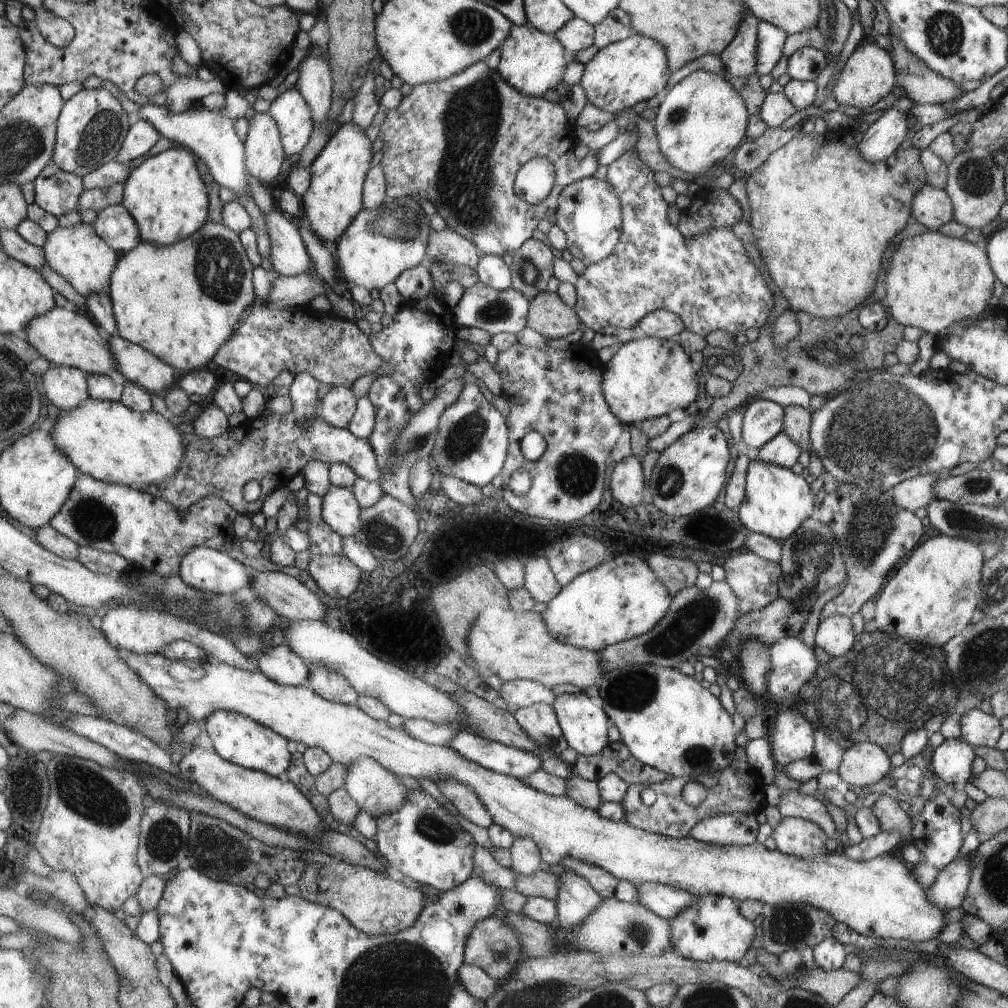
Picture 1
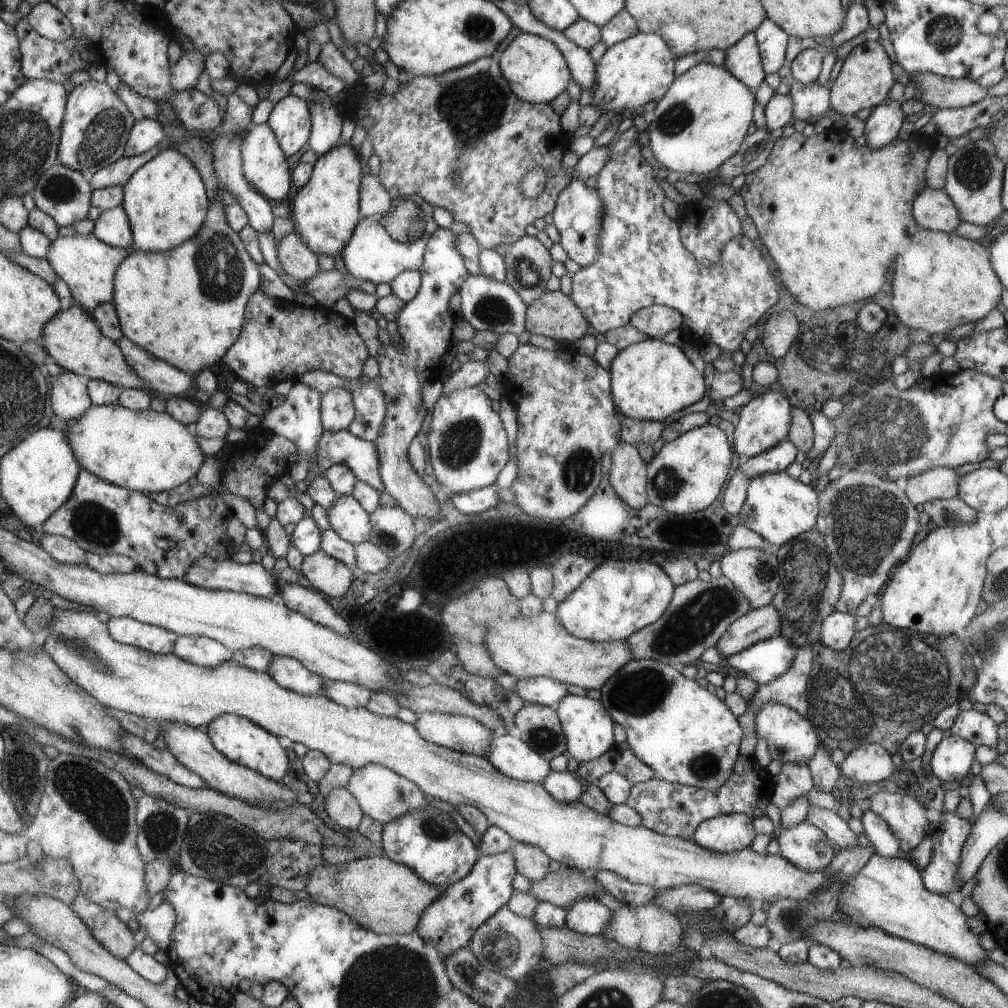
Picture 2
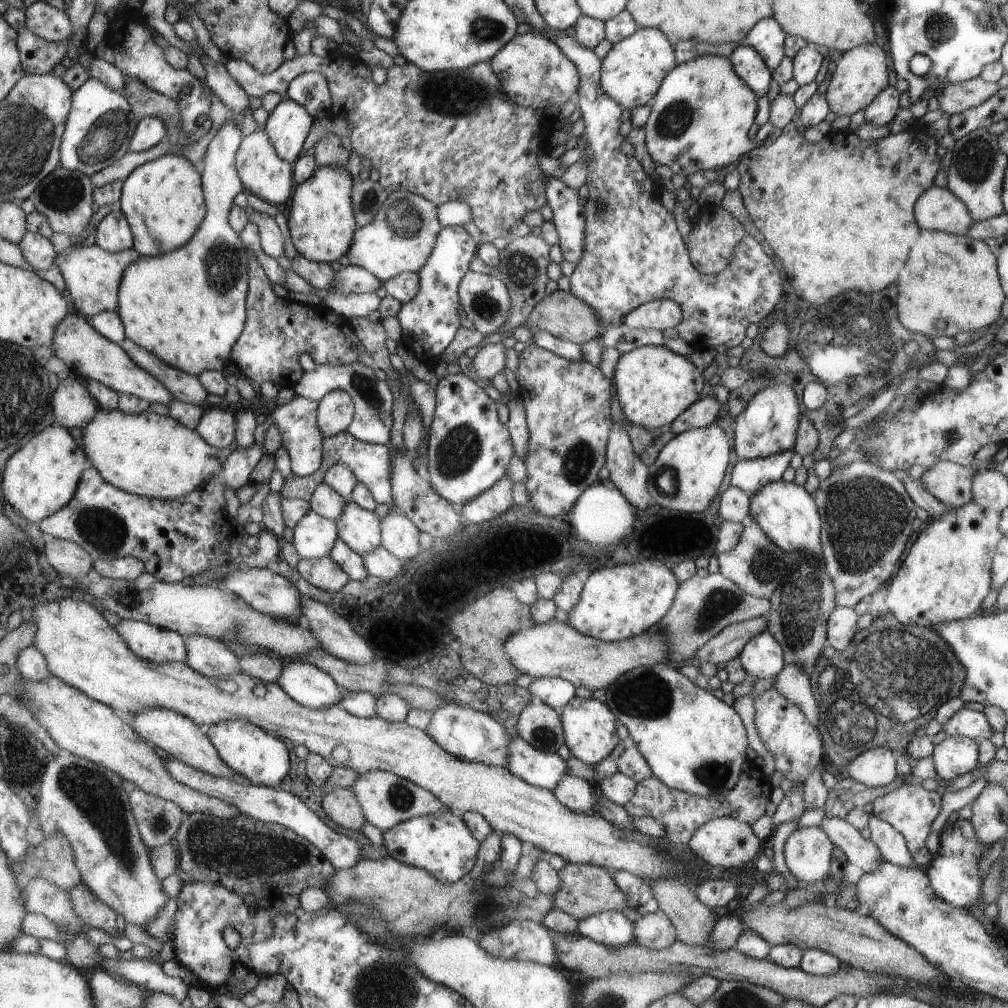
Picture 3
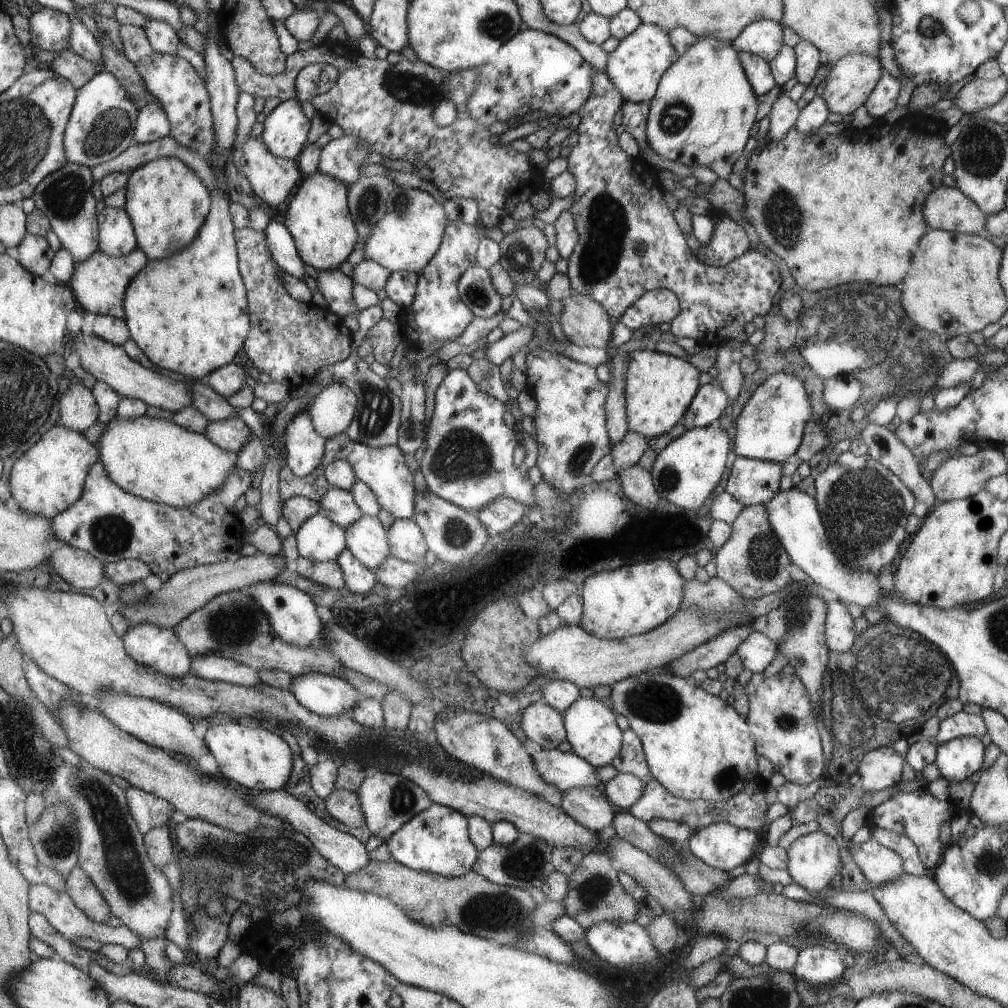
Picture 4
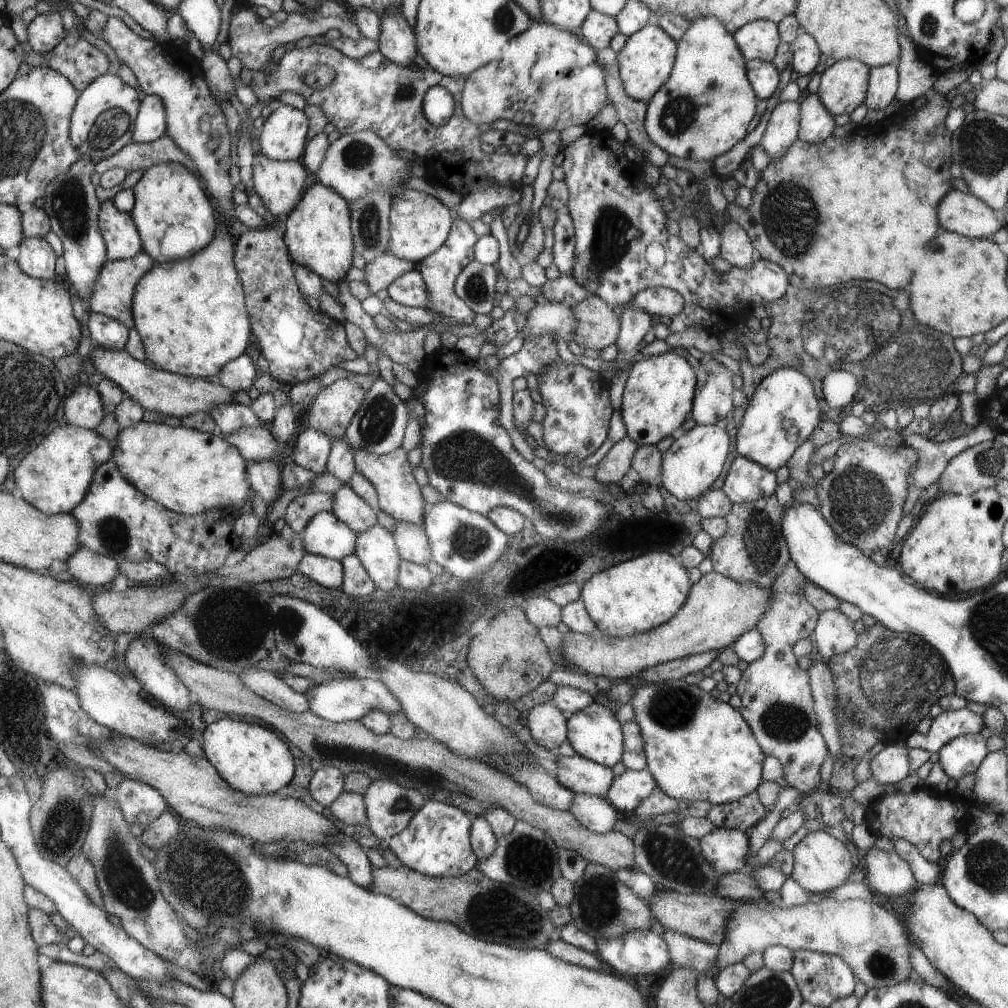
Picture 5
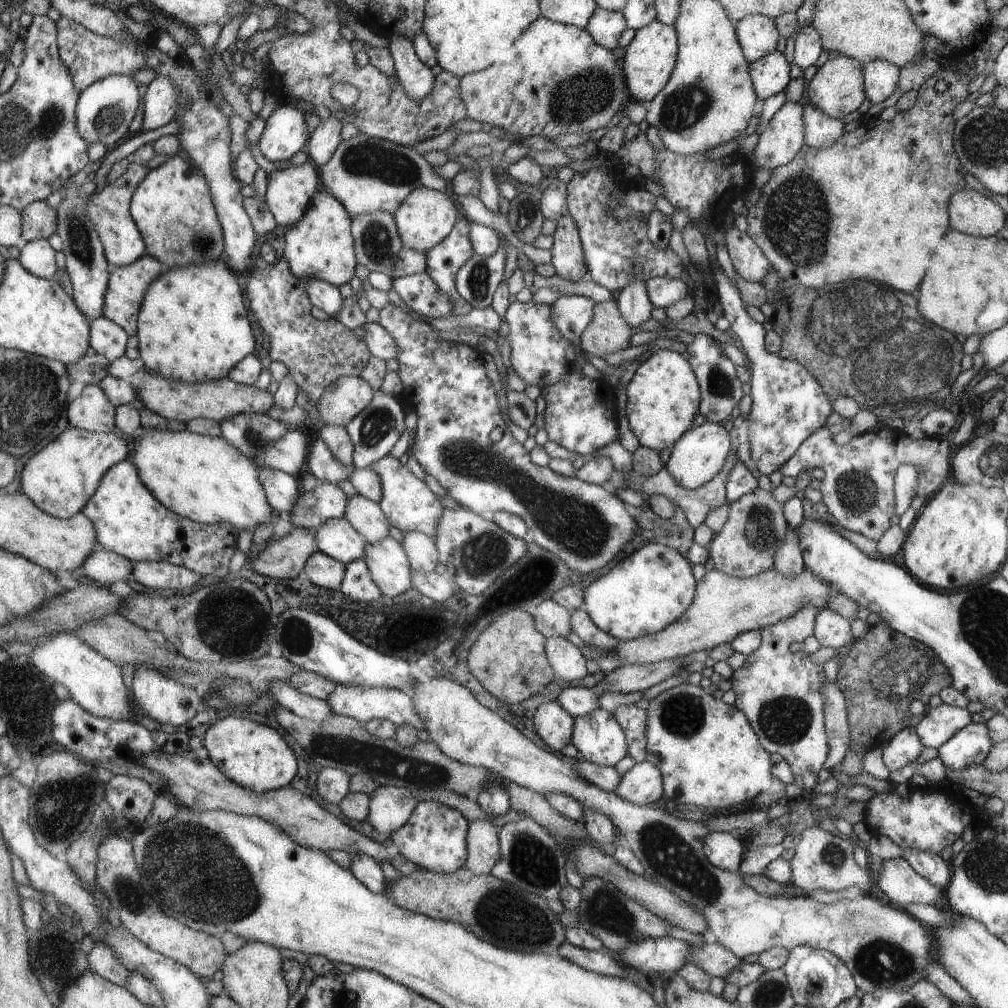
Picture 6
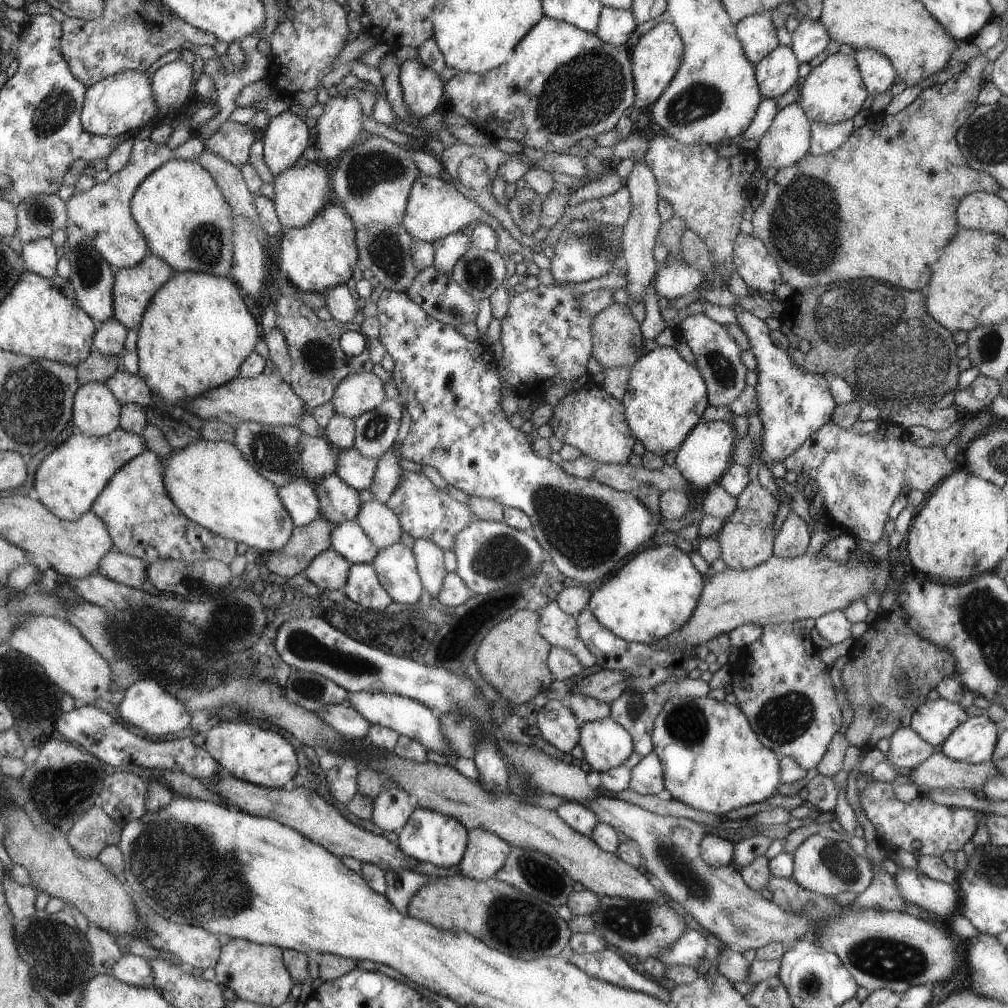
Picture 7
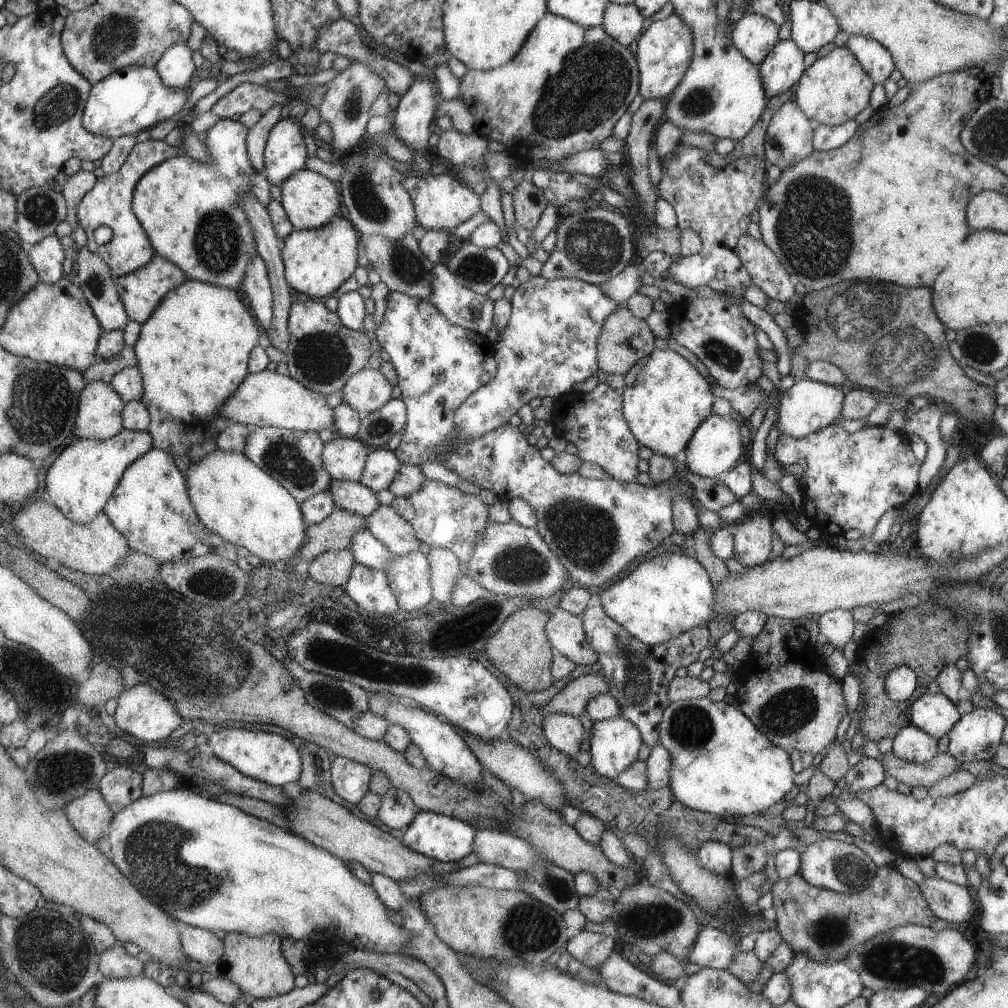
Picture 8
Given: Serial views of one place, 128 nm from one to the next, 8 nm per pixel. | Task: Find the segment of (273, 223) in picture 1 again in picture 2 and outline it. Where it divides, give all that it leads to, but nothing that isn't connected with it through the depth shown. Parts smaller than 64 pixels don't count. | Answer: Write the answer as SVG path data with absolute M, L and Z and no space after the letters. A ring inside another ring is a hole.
M294 232L278 242L277 255L286 274L301 282L313 279L321 271L318 255L310 252Z

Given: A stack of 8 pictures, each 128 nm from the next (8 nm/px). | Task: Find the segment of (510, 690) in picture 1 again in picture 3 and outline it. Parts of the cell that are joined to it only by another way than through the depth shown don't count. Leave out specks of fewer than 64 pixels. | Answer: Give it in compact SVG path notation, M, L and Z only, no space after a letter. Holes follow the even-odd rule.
M538 677L532 680L527 689L533 696L533 702L542 702L557 710L575 697L575 686L569 680L558 677Z

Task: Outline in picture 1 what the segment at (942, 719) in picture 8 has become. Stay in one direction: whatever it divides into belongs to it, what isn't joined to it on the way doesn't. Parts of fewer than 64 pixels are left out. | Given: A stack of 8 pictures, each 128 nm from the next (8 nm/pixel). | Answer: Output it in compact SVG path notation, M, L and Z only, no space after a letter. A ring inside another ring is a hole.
M978 707L961 716L961 738L974 746L974 748L985 747L995 749L1002 733L1003 728L1000 720L992 714L985 714Z

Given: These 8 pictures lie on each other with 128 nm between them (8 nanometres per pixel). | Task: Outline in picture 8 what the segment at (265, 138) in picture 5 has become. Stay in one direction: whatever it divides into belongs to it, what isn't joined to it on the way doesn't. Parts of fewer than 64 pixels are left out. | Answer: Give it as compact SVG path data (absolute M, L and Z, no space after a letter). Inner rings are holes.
M292 118L278 120L270 130L263 162L262 174L276 186L282 187L296 172L306 166L306 146L302 140L300 124Z

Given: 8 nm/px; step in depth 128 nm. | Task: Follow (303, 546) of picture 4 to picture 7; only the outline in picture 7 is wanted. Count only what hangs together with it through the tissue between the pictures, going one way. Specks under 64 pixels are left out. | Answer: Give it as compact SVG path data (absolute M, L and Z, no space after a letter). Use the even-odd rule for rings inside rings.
M356 520L334 526L330 547L344 556L352 566L357 563L372 563L379 554L379 549Z

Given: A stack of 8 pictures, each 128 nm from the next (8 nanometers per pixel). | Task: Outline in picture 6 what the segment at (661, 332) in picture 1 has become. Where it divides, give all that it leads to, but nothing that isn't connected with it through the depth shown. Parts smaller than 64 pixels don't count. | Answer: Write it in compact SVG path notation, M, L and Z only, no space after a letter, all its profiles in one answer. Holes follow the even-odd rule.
M654 277L645 282L647 294L654 307L666 309L671 304L685 298L690 292L686 282L669 277Z

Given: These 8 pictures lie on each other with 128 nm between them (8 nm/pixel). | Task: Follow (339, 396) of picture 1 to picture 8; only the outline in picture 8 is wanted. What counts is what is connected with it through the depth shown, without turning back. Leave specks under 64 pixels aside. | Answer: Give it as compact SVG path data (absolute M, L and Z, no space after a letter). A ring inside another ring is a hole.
M367 366L342 388L342 403L352 406L356 412L365 416L389 403L392 390L392 384L379 369L373 370Z

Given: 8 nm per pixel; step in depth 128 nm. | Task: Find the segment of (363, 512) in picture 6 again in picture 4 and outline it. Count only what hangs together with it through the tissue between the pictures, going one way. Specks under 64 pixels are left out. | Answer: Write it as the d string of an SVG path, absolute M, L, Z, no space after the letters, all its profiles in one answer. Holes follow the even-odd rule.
M327 486L325 494L318 502L321 505L320 513L342 529L351 526L363 516L351 490Z

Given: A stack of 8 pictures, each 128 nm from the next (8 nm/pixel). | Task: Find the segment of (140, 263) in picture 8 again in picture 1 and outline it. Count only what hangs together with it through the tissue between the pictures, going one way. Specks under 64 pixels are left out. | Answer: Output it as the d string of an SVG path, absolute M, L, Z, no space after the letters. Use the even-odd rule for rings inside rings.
M124 203L106 208L99 214L94 225L101 238L122 254L134 251L142 242L140 228Z

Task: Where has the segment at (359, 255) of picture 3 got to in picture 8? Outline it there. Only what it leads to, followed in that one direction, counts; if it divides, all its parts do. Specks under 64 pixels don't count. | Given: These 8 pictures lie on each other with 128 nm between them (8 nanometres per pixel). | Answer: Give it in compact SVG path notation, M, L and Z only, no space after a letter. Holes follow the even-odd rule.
M450 172L420 177L405 176L402 178L402 186L412 198L416 222L422 232L446 231L450 235L460 224L480 212L480 196Z

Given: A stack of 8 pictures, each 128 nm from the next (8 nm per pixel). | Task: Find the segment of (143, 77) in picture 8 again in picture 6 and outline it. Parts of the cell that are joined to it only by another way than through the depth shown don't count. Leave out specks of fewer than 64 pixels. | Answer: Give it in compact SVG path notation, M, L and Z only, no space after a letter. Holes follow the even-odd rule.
M113 74L99 80L85 90L78 106L78 130L85 139L94 144L102 142L106 147L126 141L132 136L132 124L140 108L140 84L134 82L134 75Z

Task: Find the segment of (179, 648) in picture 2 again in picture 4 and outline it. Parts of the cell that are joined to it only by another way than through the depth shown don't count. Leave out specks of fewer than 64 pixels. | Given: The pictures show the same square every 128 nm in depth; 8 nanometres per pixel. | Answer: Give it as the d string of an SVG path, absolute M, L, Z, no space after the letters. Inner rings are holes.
M215 655L192 658L191 671L202 679L218 680L245 688L255 688L264 684L259 678L258 671L234 660Z

